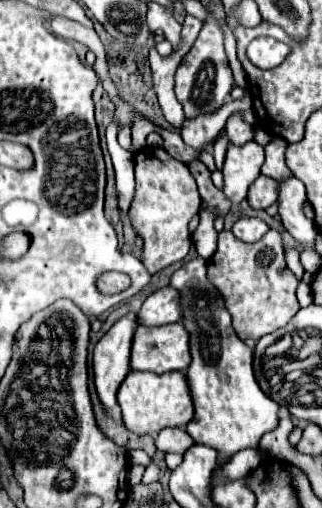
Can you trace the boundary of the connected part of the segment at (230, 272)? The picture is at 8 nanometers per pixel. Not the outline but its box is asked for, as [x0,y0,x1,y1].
[208,229,300,341]

